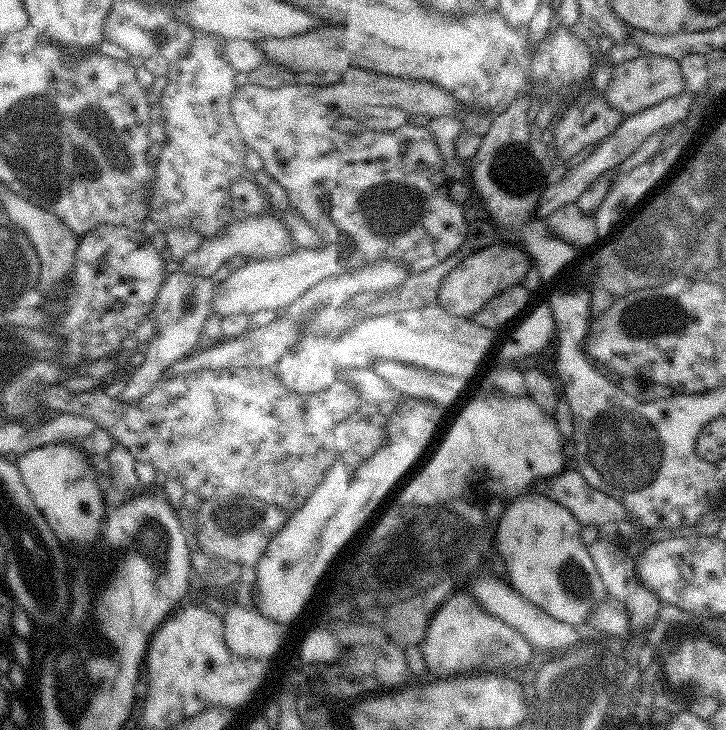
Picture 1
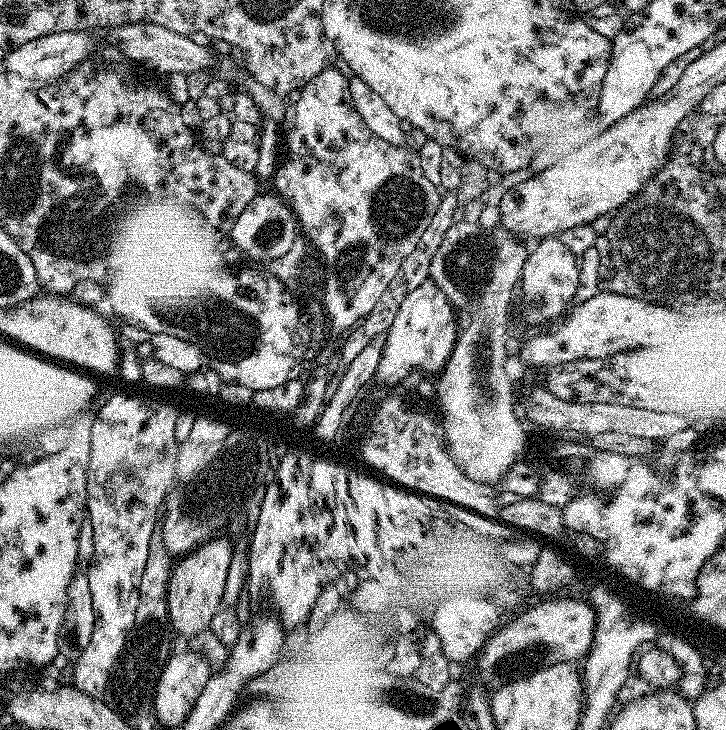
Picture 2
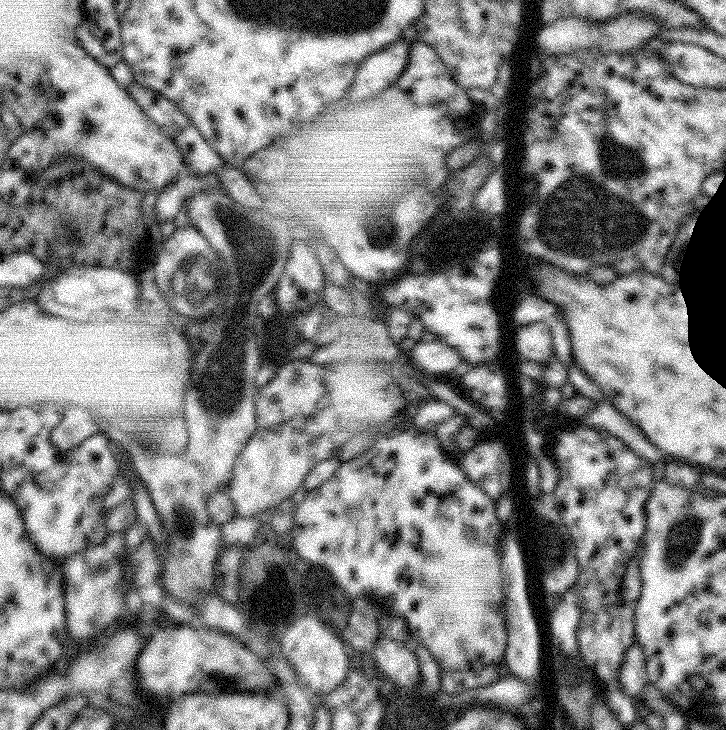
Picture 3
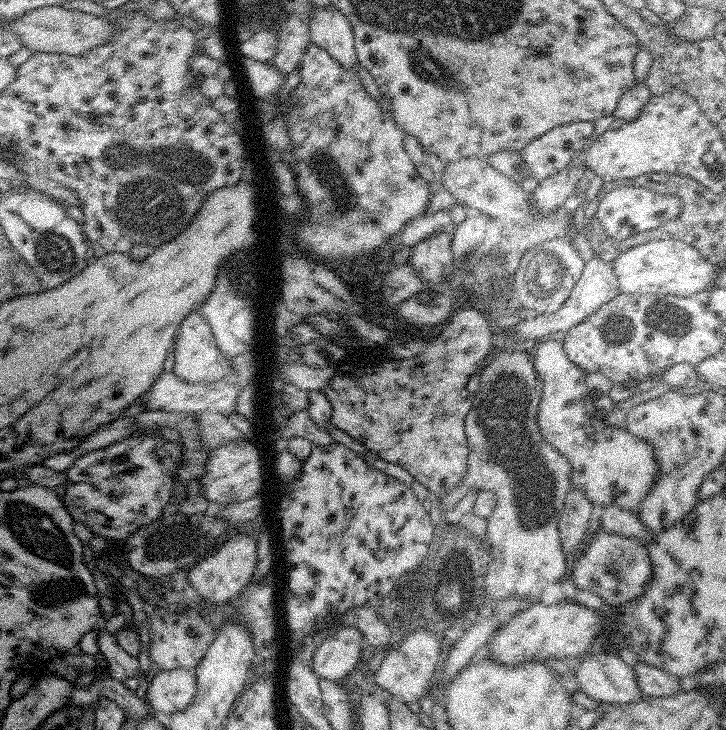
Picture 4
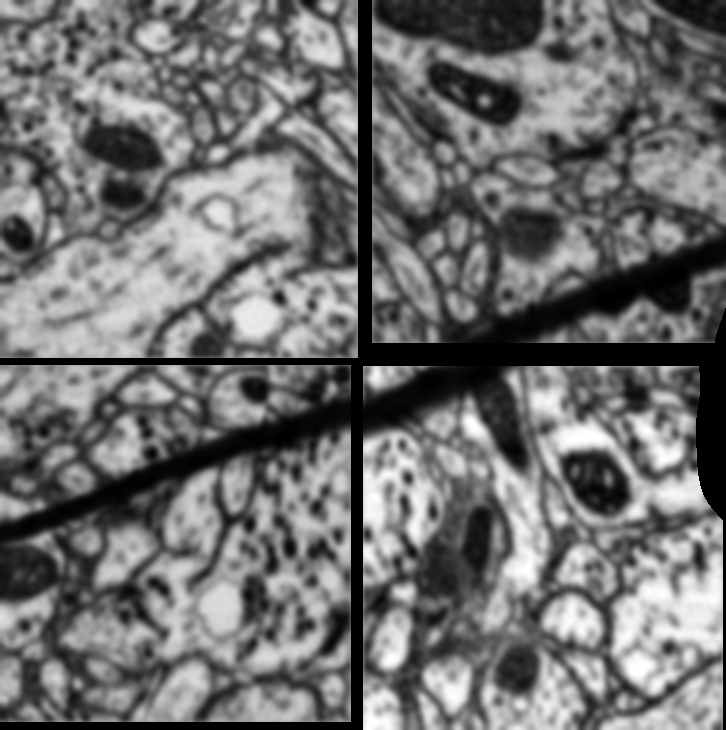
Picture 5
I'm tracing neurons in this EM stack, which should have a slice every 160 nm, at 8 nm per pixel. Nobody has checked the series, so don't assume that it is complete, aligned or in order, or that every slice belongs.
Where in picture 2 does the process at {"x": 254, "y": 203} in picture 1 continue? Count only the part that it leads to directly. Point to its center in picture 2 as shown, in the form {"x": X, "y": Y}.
{"x": 79, "y": 151}

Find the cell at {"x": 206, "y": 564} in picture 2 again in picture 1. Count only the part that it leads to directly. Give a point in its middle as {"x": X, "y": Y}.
{"x": 189, "y": 662}

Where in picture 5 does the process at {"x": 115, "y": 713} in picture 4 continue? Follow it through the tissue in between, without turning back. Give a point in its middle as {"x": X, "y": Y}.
{"x": 54, "y": 676}

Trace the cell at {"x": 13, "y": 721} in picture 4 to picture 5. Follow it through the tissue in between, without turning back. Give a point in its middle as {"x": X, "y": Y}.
{"x": 6, "y": 680}

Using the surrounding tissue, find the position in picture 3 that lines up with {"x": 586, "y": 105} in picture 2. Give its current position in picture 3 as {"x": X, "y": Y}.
{"x": 138, "y": 63}

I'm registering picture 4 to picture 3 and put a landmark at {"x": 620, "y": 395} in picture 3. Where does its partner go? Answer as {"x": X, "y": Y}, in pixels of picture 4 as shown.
{"x": 107, "y": 404}

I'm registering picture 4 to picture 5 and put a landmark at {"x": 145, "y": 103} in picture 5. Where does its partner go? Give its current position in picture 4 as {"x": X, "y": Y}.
{"x": 185, "y": 112}

